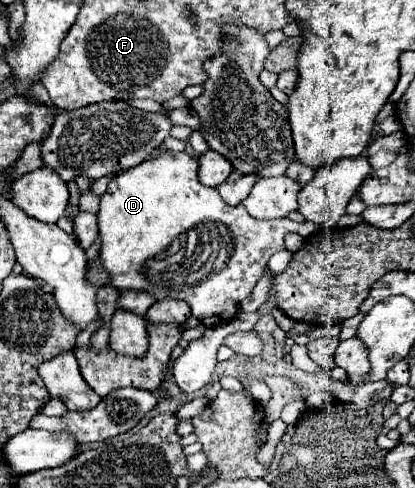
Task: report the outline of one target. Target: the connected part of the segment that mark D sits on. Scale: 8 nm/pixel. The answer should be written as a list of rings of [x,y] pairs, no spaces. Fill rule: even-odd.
[[[161,153],[157,159],[143,161],[115,175],[99,209],[99,237],[101,251],[99,261],[111,277],[111,285],[117,289],[133,289],[151,293],[157,301],[179,299],[189,303],[191,315],[205,327],[217,327],[235,317],[237,305],[245,299],[257,281],[263,277],[267,261],[273,253],[283,251],[283,237],[295,233],[295,227],[303,227],[303,237],[315,231],[311,221],[295,223],[291,219],[261,221],[251,217],[243,205],[227,205],[217,189],[201,185],[197,179],[197,159],[187,153]]]

